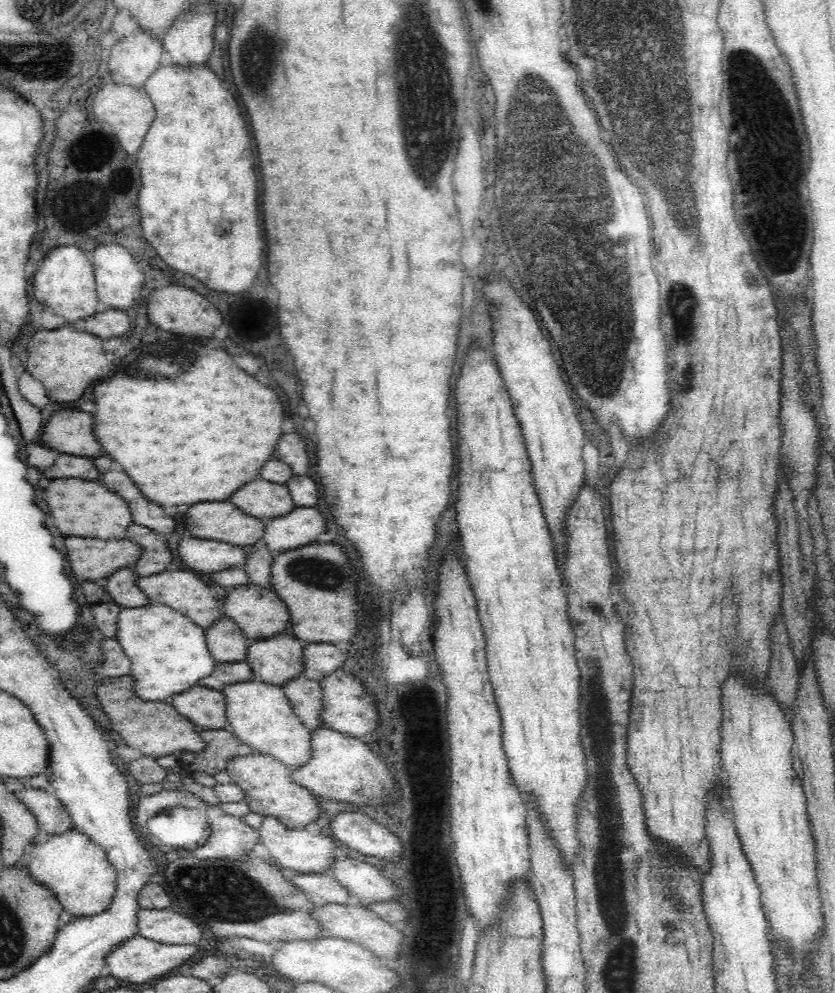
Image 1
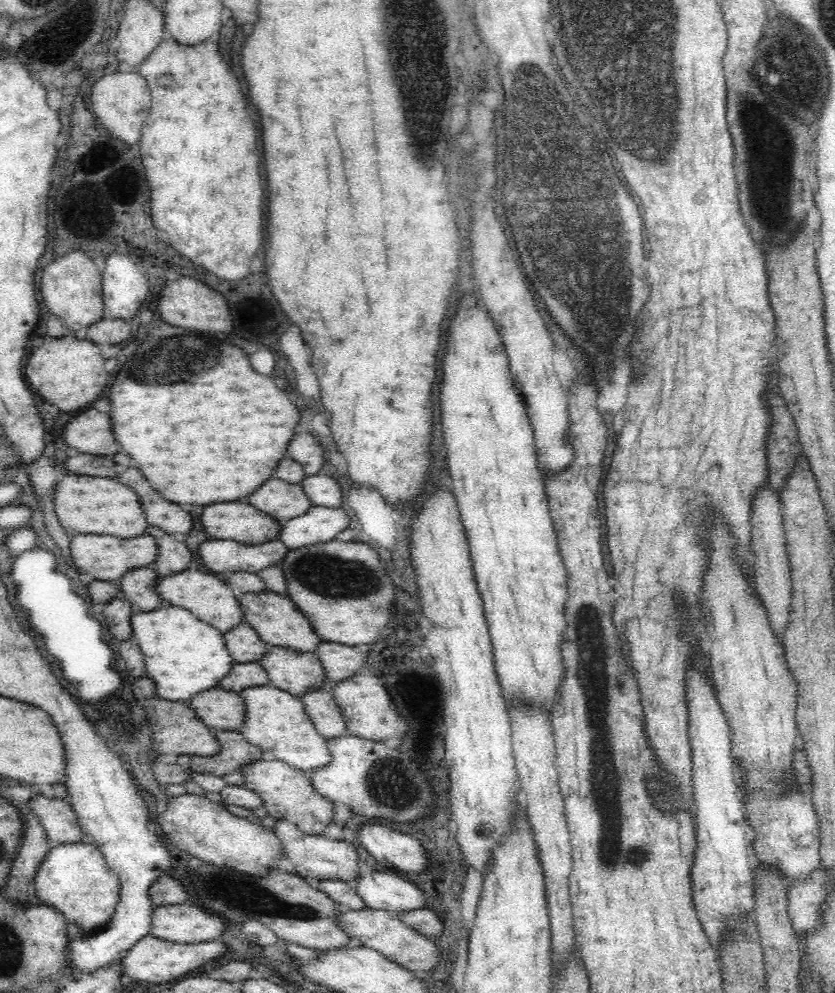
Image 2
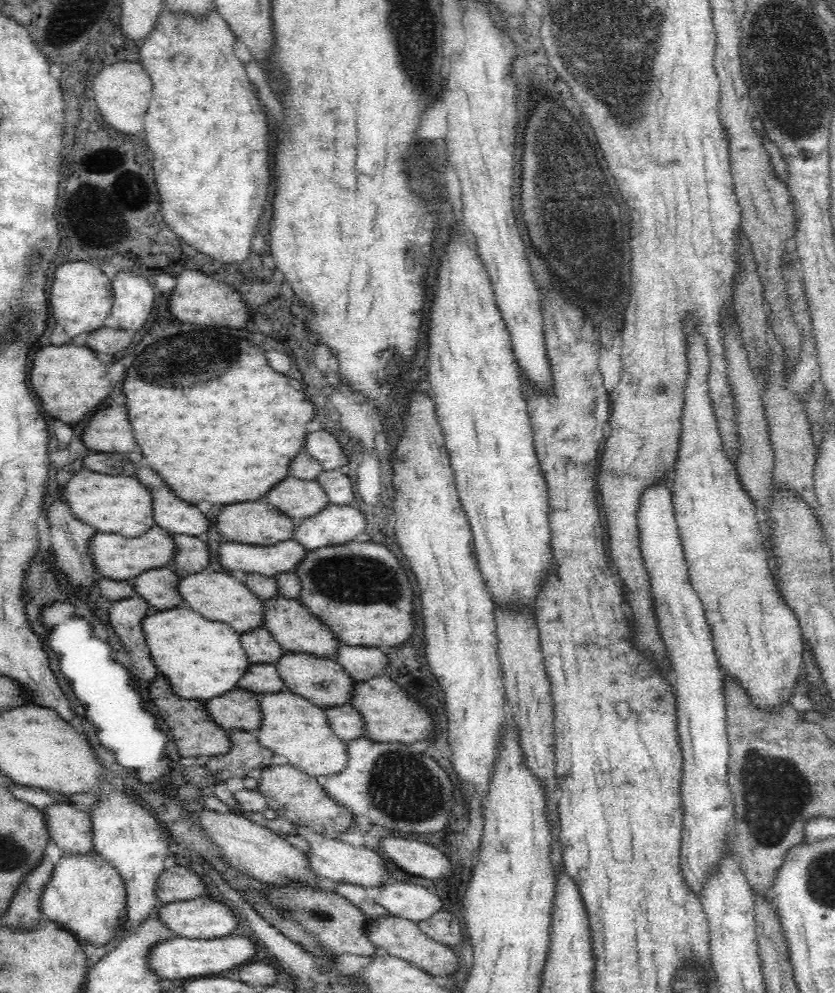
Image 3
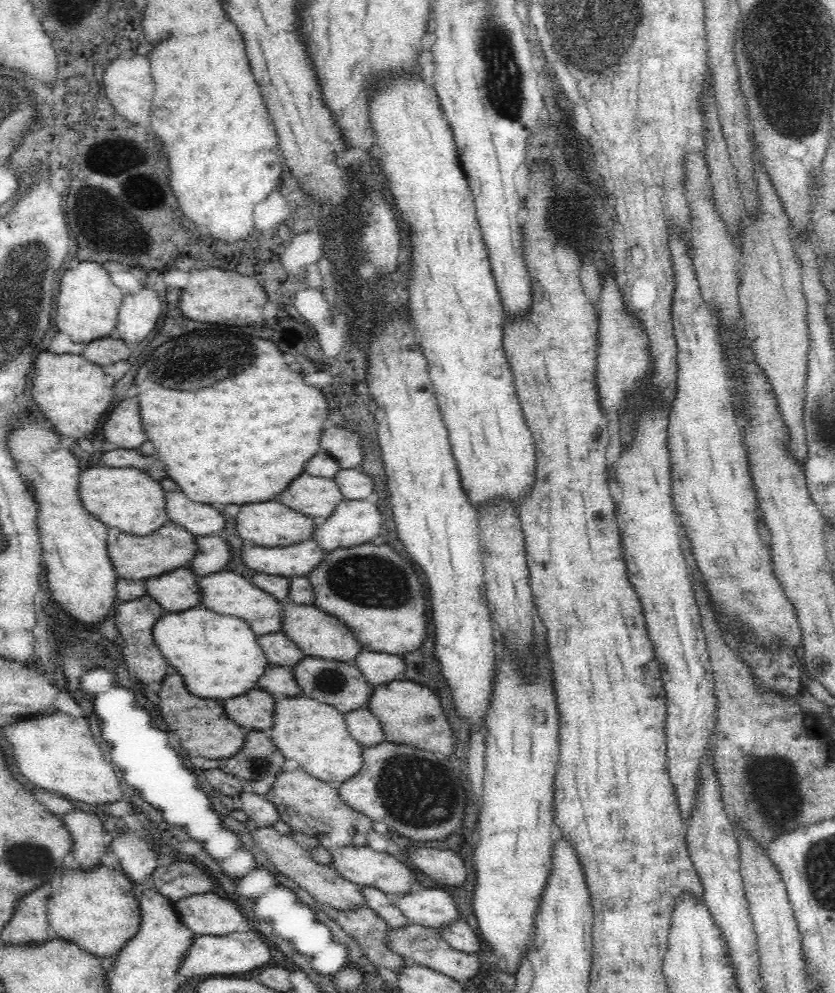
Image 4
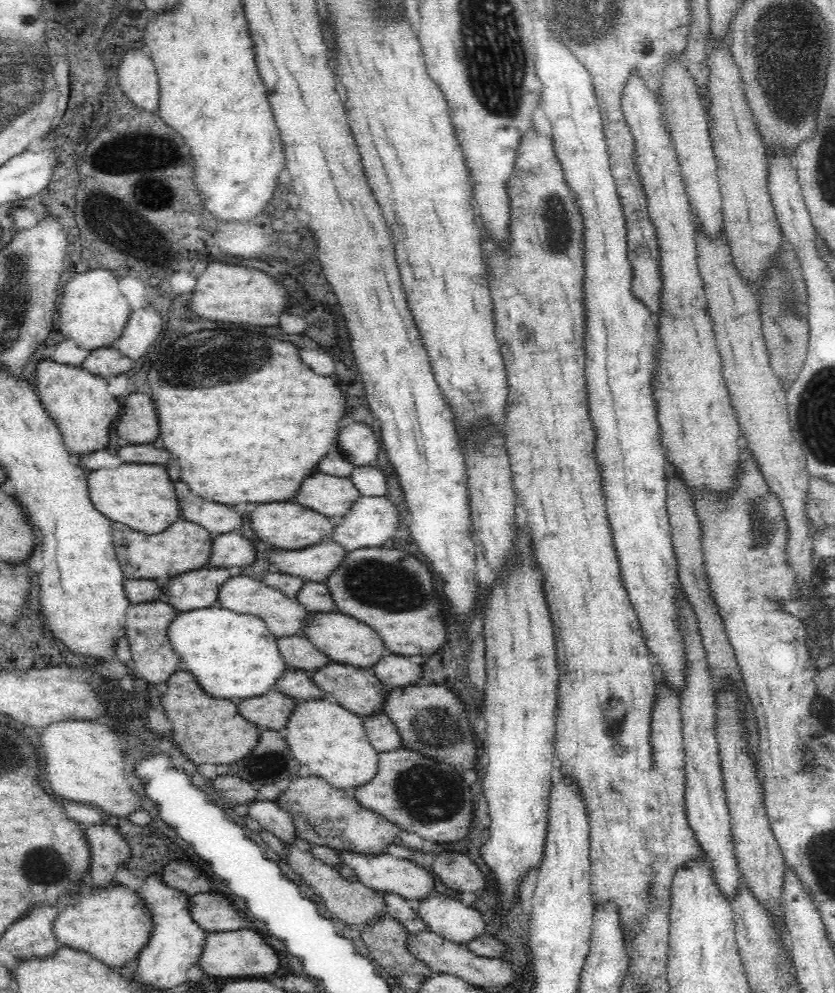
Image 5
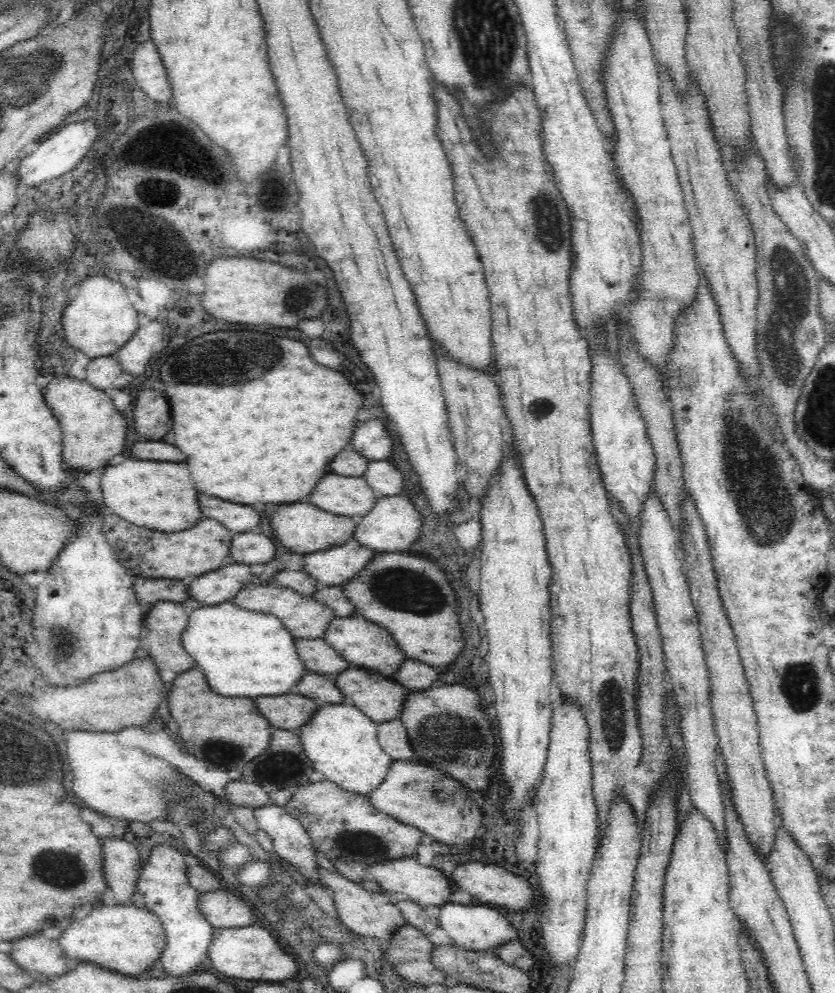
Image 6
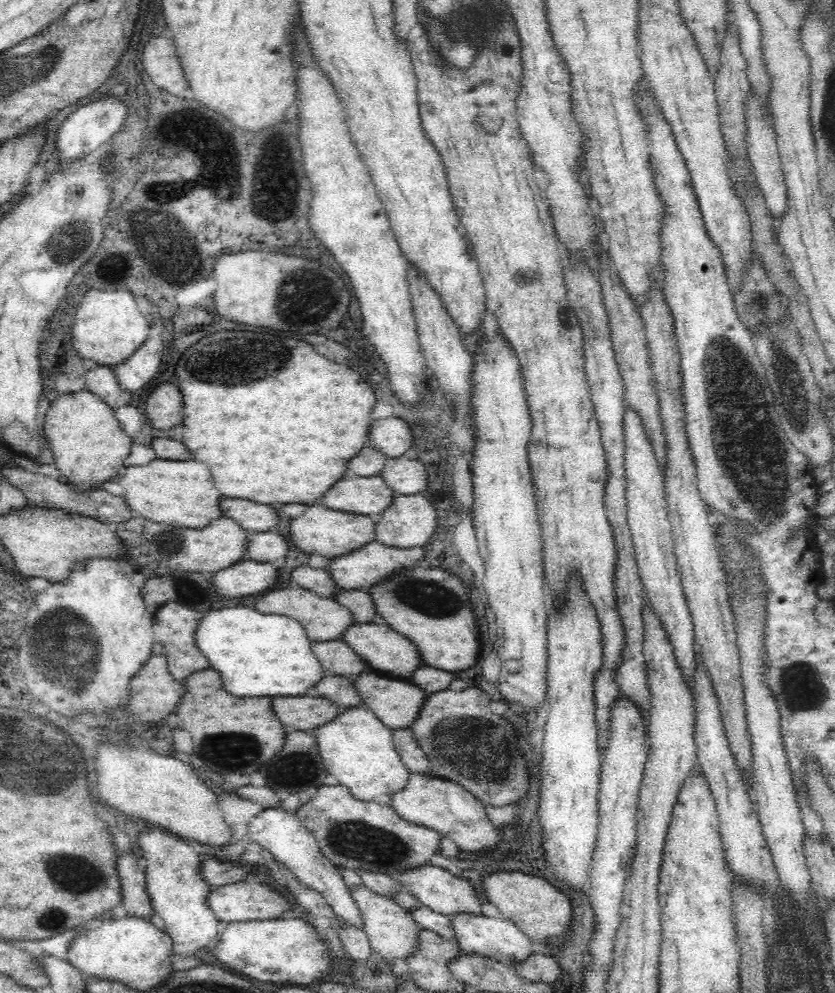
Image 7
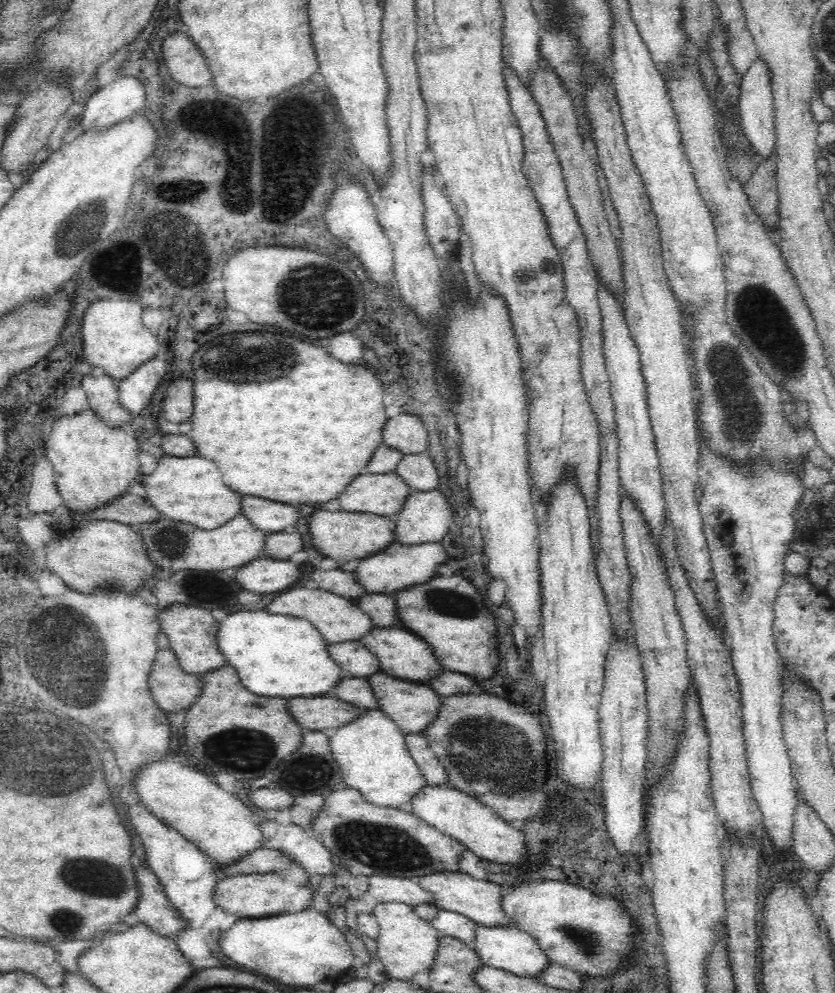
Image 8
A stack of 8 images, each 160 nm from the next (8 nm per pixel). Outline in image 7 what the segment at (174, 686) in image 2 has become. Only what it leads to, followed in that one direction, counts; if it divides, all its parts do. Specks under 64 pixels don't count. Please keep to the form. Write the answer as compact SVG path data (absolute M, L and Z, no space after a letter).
M246 606L210 610L202 614L194 641L210 668L220 672L226 692L234 696L298 696L326 674L310 649L306 631L289 616L266 614Z

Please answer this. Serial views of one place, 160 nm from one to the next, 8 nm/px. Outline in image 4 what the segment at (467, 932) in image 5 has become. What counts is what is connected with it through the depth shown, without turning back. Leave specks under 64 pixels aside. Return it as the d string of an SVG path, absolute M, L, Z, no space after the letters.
M423 888L406 894L388 893L388 897L408 921L420 926L436 929L460 918L450 894L438 888Z

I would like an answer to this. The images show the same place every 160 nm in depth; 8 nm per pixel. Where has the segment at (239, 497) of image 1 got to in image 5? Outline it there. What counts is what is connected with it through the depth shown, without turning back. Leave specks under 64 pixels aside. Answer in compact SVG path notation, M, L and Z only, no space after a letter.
M314 472L314 476L308 476L300 492L296 494L296 502L300 506L312 509L324 516L344 516L352 502L360 493L354 487L350 478L339 478Z

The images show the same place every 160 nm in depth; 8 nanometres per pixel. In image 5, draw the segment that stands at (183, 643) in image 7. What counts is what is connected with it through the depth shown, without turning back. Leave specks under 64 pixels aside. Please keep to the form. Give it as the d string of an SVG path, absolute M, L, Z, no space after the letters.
M156 599L144 603L130 603L126 606L125 636L131 650L131 660L129 663L139 680L153 685L159 682L166 683L173 672L183 667L178 655L176 655L174 649L170 646L166 633L170 620L178 612L179 610L172 607L172 605Z

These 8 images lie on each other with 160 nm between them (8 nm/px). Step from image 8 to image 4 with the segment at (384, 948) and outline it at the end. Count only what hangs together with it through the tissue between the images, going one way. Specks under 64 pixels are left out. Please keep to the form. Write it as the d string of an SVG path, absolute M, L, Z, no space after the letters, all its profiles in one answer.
M256 826L256 829L250 830L249 833L258 849L270 860L274 870L294 881L294 886L306 890L311 897L315 898L318 905L335 910L352 910L356 906L364 906L366 904L366 899L364 899L364 895L360 891L360 886L342 878L332 867L314 861L310 857L310 853L302 849L290 835L282 835L276 832L273 826Z

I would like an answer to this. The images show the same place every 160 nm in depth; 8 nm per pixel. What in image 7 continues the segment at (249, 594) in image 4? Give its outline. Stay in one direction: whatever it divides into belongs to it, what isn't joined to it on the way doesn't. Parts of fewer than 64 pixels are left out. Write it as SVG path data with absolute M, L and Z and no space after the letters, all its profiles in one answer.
M289 585L270 592L266 591L260 596L262 598L258 598L254 602L254 608L258 612L289 616L289 618L296 620L302 625L302 630L306 631L306 635L311 641L338 640L342 638L344 630L350 624L355 623L352 613L346 607L338 604L332 597L321 597L302 587L294 588Z

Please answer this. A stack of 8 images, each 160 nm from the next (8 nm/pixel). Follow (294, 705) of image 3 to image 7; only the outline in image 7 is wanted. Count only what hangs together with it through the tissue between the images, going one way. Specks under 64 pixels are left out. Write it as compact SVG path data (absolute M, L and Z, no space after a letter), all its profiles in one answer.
M344 708L330 722L325 722L311 732L326 771L336 783L348 787L354 798L381 801L383 797L406 786L410 770L394 751L392 729L382 724L369 708Z

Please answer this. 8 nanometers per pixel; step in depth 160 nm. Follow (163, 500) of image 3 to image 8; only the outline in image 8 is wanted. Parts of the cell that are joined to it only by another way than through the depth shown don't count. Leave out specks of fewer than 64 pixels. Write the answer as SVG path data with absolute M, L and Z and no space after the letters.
M242 496L242 514L264 532L280 532L298 522L298 510L290 504L278 504L256 496Z

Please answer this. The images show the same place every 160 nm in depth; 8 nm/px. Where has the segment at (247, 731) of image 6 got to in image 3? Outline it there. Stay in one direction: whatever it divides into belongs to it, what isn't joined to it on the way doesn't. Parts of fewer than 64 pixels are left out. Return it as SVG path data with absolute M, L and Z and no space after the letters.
M158 674L150 680L150 698L156 704L156 708L160 710L160 718L166 722L166 726L172 732L172 740L176 742L176 746L180 748L177 750L180 756L218 756L223 755L230 750L230 737L228 737L228 730L216 725L210 715L206 713L206 707L199 699L180 700L178 696L172 696L170 690L170 683L164 680L164 677Z

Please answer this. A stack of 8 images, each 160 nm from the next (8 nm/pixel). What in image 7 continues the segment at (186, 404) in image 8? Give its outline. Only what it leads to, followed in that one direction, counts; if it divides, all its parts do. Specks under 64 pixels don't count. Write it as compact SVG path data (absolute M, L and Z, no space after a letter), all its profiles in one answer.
M159 384L147 396L144 416L156 430L169 430L184 418L182 394L174 384Z

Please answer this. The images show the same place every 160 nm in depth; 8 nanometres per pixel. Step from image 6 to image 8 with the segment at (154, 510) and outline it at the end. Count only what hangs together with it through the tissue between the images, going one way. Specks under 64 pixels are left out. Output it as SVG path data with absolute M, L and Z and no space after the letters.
M162 456L156 470L146 478L142 476L139 484L146 492L146 503L158 510L160 516L194 524L202 530L214 530L240 513L240 494L226 488L218 466L202 456Z

